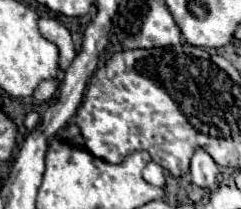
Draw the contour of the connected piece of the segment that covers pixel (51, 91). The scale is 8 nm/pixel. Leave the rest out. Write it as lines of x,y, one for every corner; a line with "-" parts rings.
56,78
40,82
40,84
38,84
38,88
36,88
36,92
34,92
34,98
36,98
38,102
46,102
46,100
50,100
50,98
56,94
58,84
60,84
60,82
58,82

